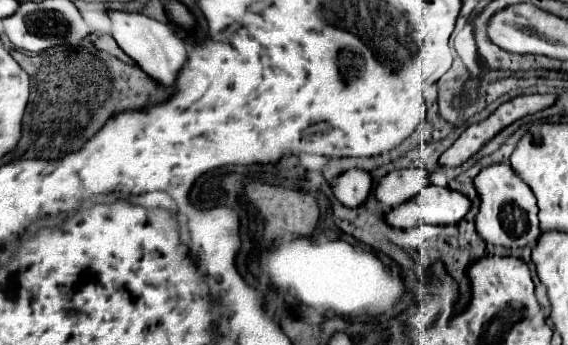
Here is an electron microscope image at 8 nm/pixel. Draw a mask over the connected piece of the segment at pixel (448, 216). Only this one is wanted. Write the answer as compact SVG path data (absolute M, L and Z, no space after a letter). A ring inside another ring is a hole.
M425 187L417 197L395 207L385 221L399 229L419 225L457 225L471 209L469 197L449 187Z

